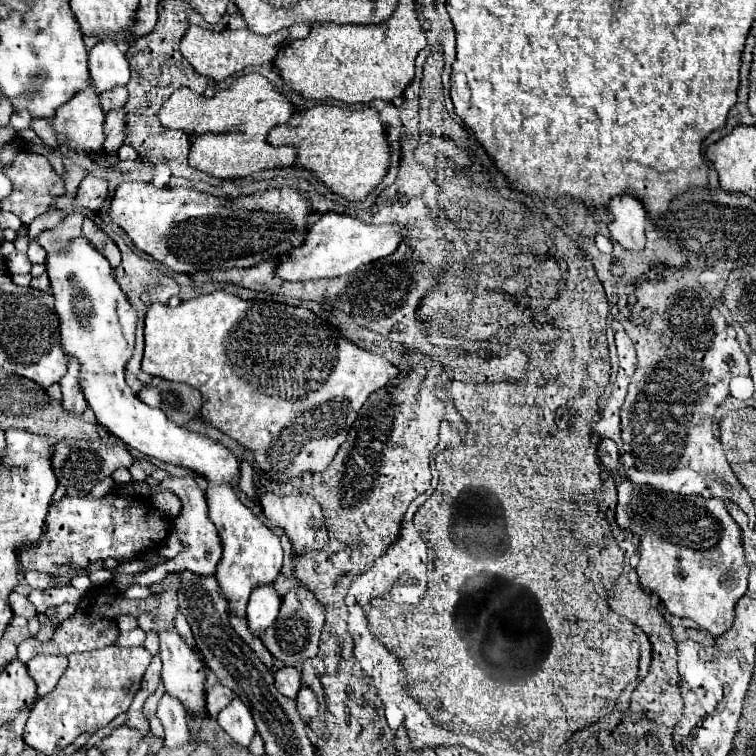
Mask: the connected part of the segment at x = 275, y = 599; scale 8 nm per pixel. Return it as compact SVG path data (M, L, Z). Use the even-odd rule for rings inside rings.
M272 584L258 586L252 590L250 600L248 600L248 612L246 612L252 634L260 636L268 626L272 626L272 622L278 616L280 602L282 600Z

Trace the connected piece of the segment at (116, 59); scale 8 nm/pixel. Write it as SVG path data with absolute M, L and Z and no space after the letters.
M112 38L100 40L90 48L88 66L90 66L90 80L94 82L98 92L126 84L130 80L126 54L122 52L120 44Z

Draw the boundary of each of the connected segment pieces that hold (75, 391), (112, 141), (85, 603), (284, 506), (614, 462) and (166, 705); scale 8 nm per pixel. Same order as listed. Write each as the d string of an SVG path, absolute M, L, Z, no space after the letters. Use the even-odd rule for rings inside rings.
M70 358L68 360L68 372L62 376L60 386L62 386L62 404L66 406L66 410L76 412L76 414L80 414L88 408L88 402L82 394L82 386L78 386L78 374L80 374L78 360Z
M114 108L106 114L106 142L104 152L116 152L126 138L126 110Z
M106 584L102 590L98 592L90 592L82 598L82 602L78 604L76 612L64 620L54 636L44 644L44 642L38 642L36 638L26 638L24 642L18 644L18 658L22 662L28 662L30 658L38 656L38 654L74 654L74 652L88 652L88 650L98 650L98 648L106 648L110 644L114 644L116 636L118 636L118 630L116 630L116 616L118 614L142 614L146 610L156 610L158 606L158 600L156 598L146 598L146 600L124 600L122 596L114 596L118 594L112 584Z
M260 490L258 498L260 498L260 504L264 508L264 514L272 520L272 524L284 528L286 536L294 544L296 554L306 552L306 550L320 550L328 542L324 516L322 516L322 510L320 510L316 500L310 500L302 492L290 492L286 496L278 496L278 494L272 494L270 490Z
M602 438L600 442L598 442L598 458L600 458L600 462L606 466L606 470L614 476L614 480L616 480L616 484L618 484L618 490L622 490L622 482L628 482L628 478L618 470L618 448L616 448L616 444L612 442L612 440L608 440L608 438Z
M164 694L160 698L156 714L158 714L158 718L162 722L162 728L164 728L164 742L166 742L166 746L174 748L174 746L180 746L180 744L190 740L188 724L186 724L186 714L188 712L182 706L182 702L172 698L170 694Z

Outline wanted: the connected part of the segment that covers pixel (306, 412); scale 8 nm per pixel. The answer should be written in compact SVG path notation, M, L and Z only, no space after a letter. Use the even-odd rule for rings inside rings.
M216 290L216 292L198 296L198 298L192 298L192 300L180 302L176 308L168 306L168 304L160 304L160 302L150 304L148 310L146 310L144 338L146 338L146 348L144 348L144 358L142 358L142 370L150 376L166 378L166 380L172 380L172 382L186 382L192 388L200 390L200 394L204 398L204 406L200 410L200 416L208 424L212 424L214 428L226 432L230 438L234 438L242 446L254 450L256 452L254 458L256 458L258 466L268 474L268 478L272 482L278 482L278 484L288 482L292 476L300 476L302 472L322 472L322 470L326 470L326 466L332 462L336 450L346 440L346 434L348 434L352 422L356 420L356 416L358 416L362 404L366 402L366 398L374 390L388 384L398 374L398 368L392 362L388 362L380 354L374 354L372 350L356 346L346 336L342 336L338 328L334 328L330 324L318 324L316 314L302 308L302 306L288 306L288 304L280 304L280 302L272 302L272 300L242 300L240 296L236 296L232 292L226 292L226 290Z

